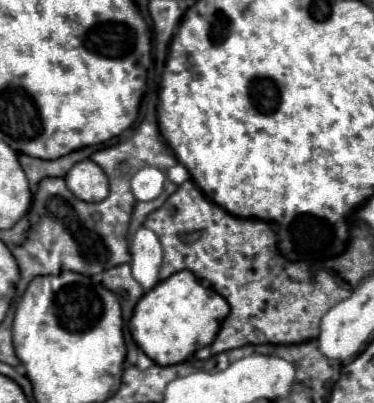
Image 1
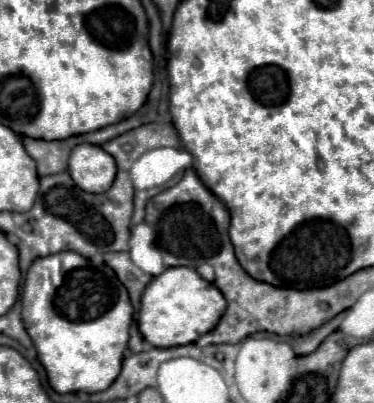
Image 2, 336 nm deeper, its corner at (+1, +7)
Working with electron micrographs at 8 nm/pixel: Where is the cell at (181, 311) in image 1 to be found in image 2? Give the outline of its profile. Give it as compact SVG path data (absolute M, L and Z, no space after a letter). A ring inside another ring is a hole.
M168 268L146 286L140 300L138 328L144 340L156 348L192 344L218 324L226 312L226 304L222 292L212 282L206 282L194 268Z

